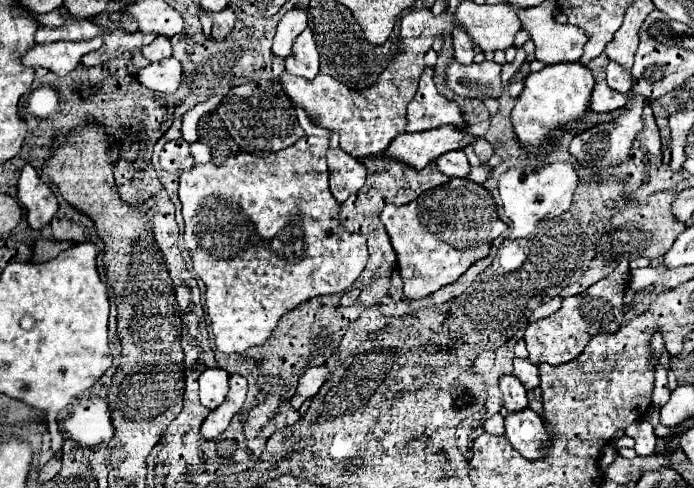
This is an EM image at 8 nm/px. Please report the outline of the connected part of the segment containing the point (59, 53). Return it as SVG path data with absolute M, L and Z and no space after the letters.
M95 36L91 40L81 40L81 42L49 42L49 44L37 44L33 46L25 56L23 64L25 66L43 66L57 76L67 76L71 70L75 70L81 62L81 58L87 52L93 52L101 48L103 38Z

